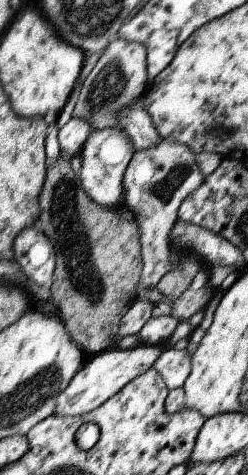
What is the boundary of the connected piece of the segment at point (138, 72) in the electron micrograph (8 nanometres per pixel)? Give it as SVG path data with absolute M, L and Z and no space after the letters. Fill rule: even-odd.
M117 37L103 50L101 58L84 84L76 87L76 94L70 102L67 117L88 120L91 122L91 132L94 129L118 127L117 114L136 99L142 98L149 82L145 44Z

